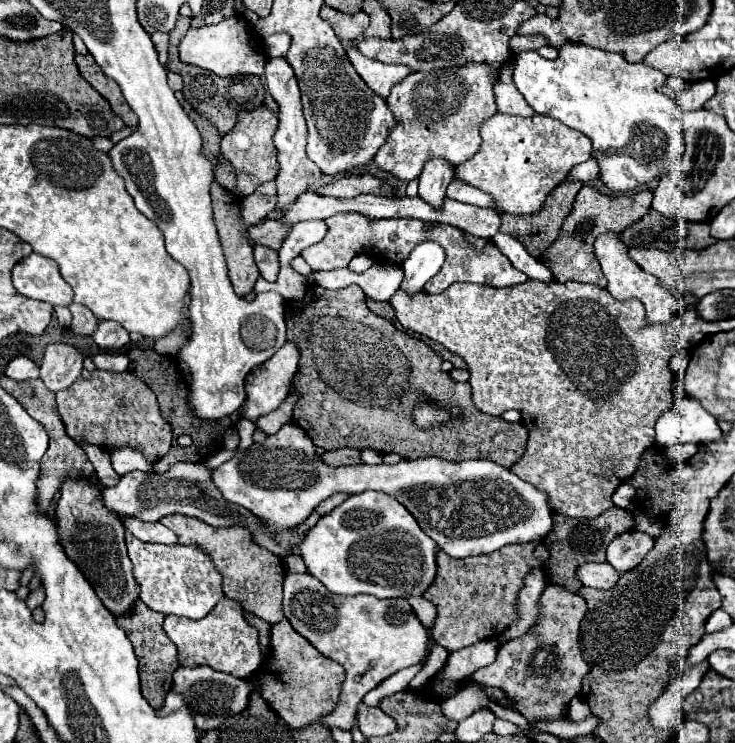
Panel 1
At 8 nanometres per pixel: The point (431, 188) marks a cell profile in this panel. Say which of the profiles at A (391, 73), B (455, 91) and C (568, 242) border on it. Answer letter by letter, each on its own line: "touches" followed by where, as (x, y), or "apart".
A: apart
B: touches (431, 159)
C: apart

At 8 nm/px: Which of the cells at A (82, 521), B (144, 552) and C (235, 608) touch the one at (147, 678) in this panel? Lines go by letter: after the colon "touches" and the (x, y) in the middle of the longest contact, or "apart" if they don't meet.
A: touches (130, 612)
B: touches (151, 608)
C: touches (171, 641)

